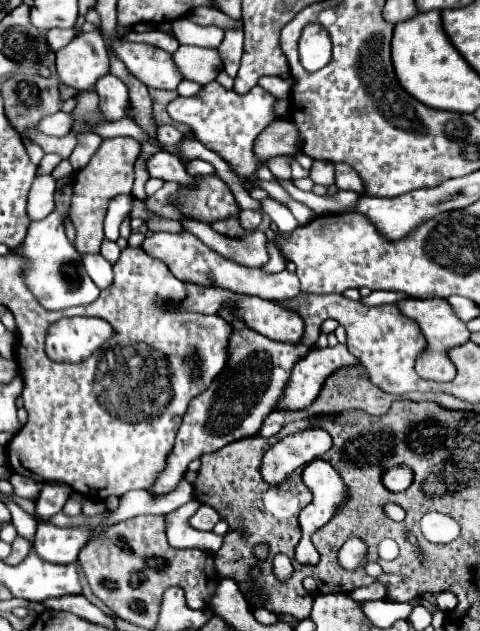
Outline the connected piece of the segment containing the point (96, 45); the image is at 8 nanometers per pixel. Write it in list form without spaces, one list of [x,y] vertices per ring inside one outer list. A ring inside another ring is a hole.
[[[100,32],[78,34],[72,44],[56,52],[56,74],[78,92],[90,90],[98,78],[110,74],[110,56]]]

